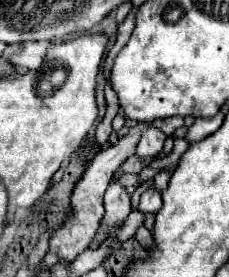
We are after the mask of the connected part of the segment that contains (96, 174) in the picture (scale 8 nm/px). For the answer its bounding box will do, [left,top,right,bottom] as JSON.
[50,117,184,261]

